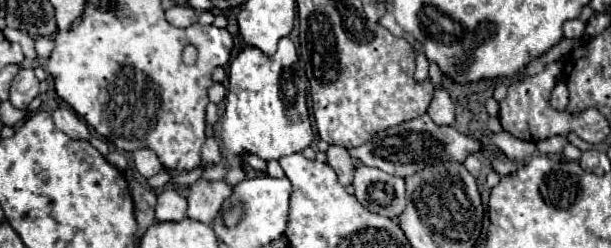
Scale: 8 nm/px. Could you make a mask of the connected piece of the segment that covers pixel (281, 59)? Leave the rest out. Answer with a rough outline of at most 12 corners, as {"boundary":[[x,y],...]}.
{"boundary":[[295,44],[229,66],[225,148],[263,160],[313,142]]}

